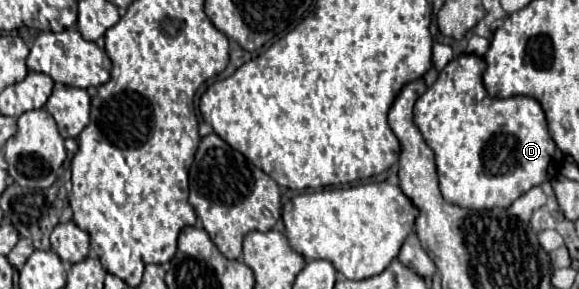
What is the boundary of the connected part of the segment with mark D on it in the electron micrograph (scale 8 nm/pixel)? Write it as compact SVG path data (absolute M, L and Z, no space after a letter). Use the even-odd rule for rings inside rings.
M475 54L457 56L441 70L435 84L415 104L415 124L429 148L435 152L443 198L471 210L511 206L515 198L525 194L529 188L549 180L559 170L563 160L563 154L549 136L547 118L539 102L527 96L491 98L483 86L483 58Z

